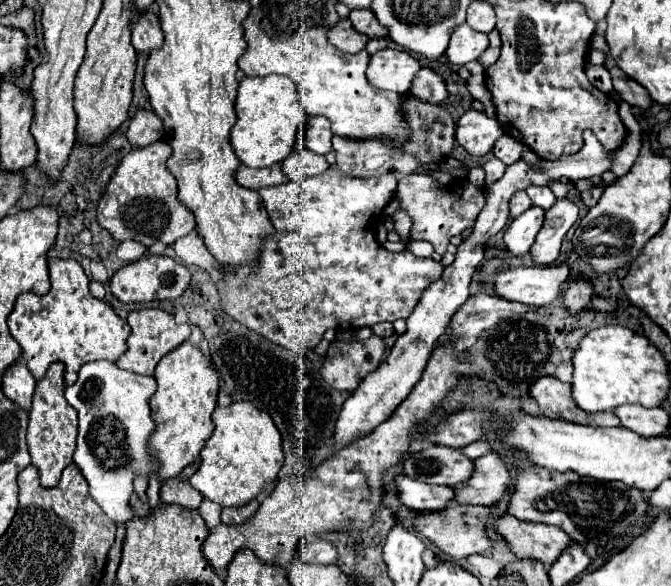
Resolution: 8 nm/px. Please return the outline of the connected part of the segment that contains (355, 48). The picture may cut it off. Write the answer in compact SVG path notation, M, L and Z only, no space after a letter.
M346 18L346 20L340 20L336 26L332 26L332 28L328 30L328 42L330 42L334 48L342 50L342 52L356 54L356 52L364 50L364 46L366 46L368 40L366 40L366 36L354 32L350 20Z

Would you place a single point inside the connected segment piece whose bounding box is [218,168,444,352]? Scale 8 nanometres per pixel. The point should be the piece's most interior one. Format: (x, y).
(322, 268)

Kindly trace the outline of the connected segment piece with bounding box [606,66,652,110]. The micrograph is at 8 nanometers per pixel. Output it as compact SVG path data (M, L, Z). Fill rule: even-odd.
M606 66L606 70L610 72L612 76L612 86L614 86L614 92L620 96L620 100L628 102L630 106L636 106L636 108L650 108L652 100L646 96L646 90L636 82L636 80L630 80L620 68L616 66Z

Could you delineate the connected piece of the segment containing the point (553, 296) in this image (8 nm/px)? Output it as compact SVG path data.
M518 266L504 268L494 276L494 294L504 300L522 302L528 306L542 306L558 300L566 280L570 278L570 266Z

